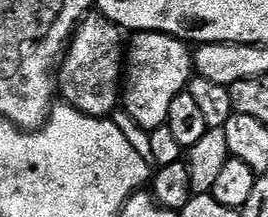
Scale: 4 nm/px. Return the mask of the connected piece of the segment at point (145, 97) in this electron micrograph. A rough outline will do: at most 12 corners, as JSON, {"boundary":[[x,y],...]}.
{"boundary":[[137,32],[124,54],[122,108],[145,133],[167,125],[194,52]]}

